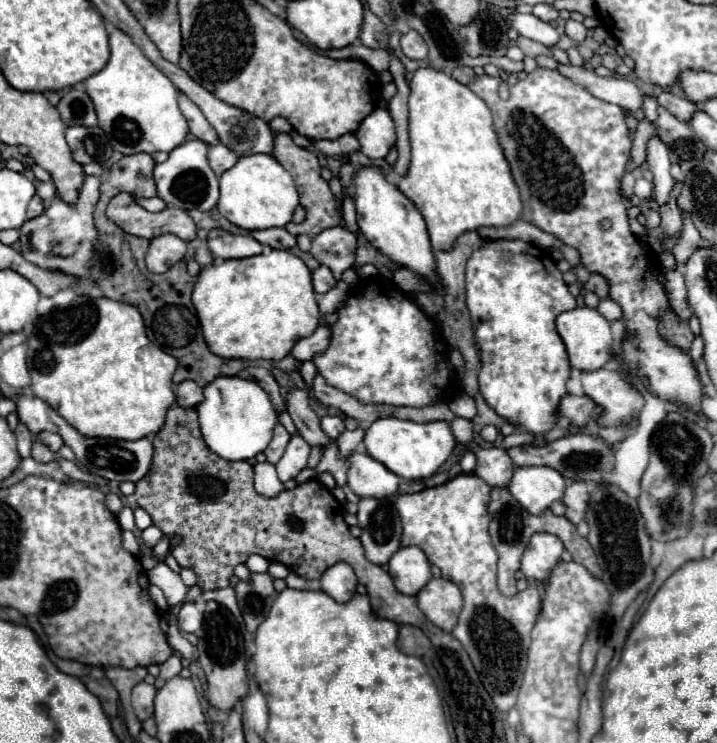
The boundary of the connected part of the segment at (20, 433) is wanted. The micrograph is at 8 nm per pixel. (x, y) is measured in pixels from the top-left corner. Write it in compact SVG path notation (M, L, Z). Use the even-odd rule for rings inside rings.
M18 424L18 428L14 430L16 440L18 440L18 452L22 458L30 456L30 448L32 448L32 432L28 432L26 424Z

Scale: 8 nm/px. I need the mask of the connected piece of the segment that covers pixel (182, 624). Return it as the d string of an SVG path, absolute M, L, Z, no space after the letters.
M192 602L182 604L178 614L178 628L184 632L196 632L200 630L200 626L202 626L202 612L198 610L198 606Z

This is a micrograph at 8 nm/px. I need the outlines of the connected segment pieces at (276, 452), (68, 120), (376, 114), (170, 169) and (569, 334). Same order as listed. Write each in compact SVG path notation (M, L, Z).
M278 422L278 424L274 426L274 436L272 436L272 440L270 440L268 448L264 450L266 460L268 460L270 464L276 464L276 462L282 458L282 454L284 454L284 450L286 450L288 440L290 440L290 434L288 434L288 432L286 432L286 428Z
M74 86L62 94L58 112L66 126L96 126L98 124L94 104L80 86Z
M378 106L370 116L366 116L356 130L356 138L360 142L360 152L364 152L370 160L386 158L396 142L394 124L388 110Z
M184 142L178 148L174 148L168 156L166 162L156 164L154 168L154 182L158 196L176 208L182 210L202 210L208 212L216 206L220 190L218 190L218 176L212 172L206 160L206 150L208 146L204 142Z
M582 306L582 308L574 308L568 312L562 312L556 318L556 330L566 346L568 358L570 358L570 366L582 372L594 372L600 370L612 356L612 332L610 332L610 322L604 320L598 310Z

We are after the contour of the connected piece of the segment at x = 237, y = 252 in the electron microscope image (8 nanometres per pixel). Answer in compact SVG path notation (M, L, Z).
M212 228L208 232L208 250L214 254L214 258L230 260L262 254L264 246L248 234L230 234L222 228Z

